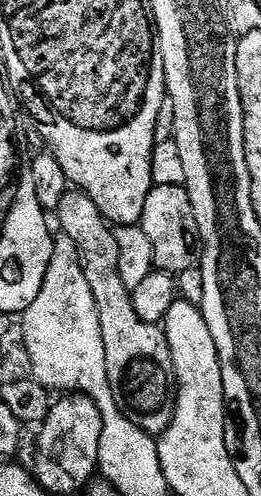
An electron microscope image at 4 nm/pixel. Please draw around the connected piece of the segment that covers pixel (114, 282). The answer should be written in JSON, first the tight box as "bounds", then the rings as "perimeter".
{"bounds":[55,189,177,437],"perimeter":[[[69,189],[56,209],[55,218],[61,222],[60,230],[63,234],[71,237],[71,241],[75,241],[79,261],[83,265],[85,276],[91,285],[91,293],[95,297],[99,325],[103,329],[103,349],[107,349],[107,377],[115,393],[115,401],[136,427],[143,429],[148,435],[160,437],[173,420],[173,405],[177,390],[175,365],[171,361],[171,349],[167,345],[165,332],[158,324],[143,321],[139,313],[135,313],[131,288],[123,285],[123,277],[119,277],[117,268],[119,245],[115,245],[114,228],[109,220],[103,217],[103,213],[99,213],[99,205],[95,205],[95,201],[91,201],[91,197],[84,195],[82,191]]]}

